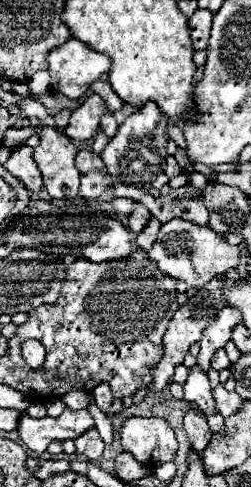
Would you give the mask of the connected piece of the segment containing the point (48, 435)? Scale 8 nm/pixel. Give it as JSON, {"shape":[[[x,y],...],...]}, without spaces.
{"shape":[[[65,408],[65,412],[59,418],[31,418],[23,414],[19,420],[19,436],[25,442],[27,448],[41,454],[47,450],[47,446],[53,440],[67,440],[67,438],[79,438],[83,432],[95,428],[95,420],[87,410],[71,410]]]}

